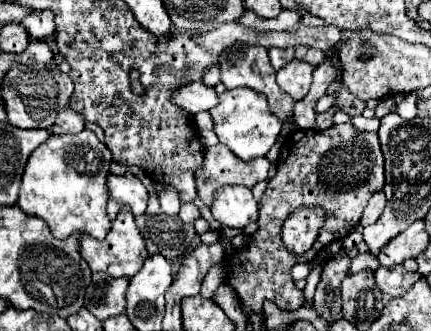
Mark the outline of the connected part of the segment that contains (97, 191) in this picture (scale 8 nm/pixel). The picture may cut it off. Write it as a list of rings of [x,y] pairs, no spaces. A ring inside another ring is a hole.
[[[91,130],[79,134],[61,134],[43,142],[29,156],[17,206],[31,214],[43,218],[55,238],[67,238],[75,232],[89,234],[97,240],[103,240],[111,228],[107,218],[107,174],[111,164],[109,148],[97,140]]]

